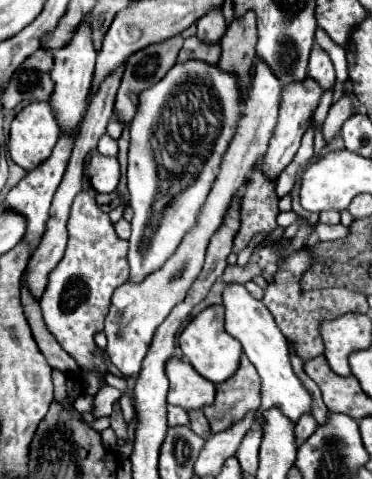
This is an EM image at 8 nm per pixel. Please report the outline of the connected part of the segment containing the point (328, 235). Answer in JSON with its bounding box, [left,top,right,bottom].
[317,225,349,241]

